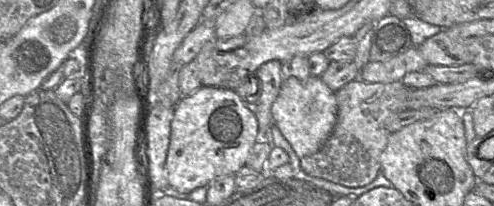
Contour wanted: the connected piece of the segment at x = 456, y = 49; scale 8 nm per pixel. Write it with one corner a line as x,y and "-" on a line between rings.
445,30
426,39
418,49
428,65
460,66
471,63
473,59
467,47
451,39

